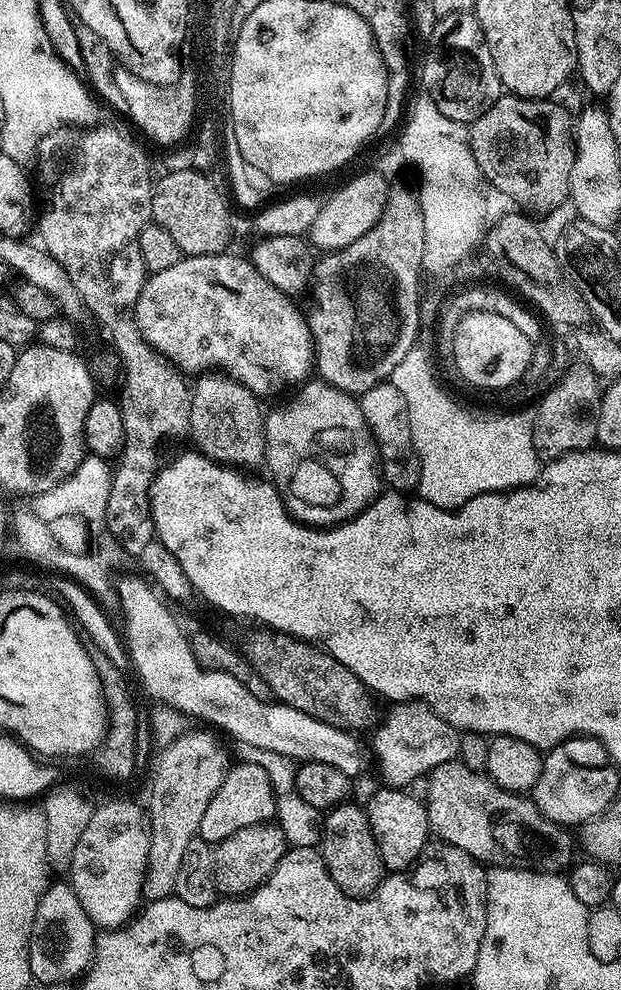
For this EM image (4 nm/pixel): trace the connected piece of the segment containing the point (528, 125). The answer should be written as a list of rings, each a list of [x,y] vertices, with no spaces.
[[[501,94],[499,98],[494,102],[494,106],[490,106],[490,110],[486,110],[486,114],[482,114],[482,118],[475,120],[473,124],[468,128],[469,134],[469,146],[472,147],[473,156],[476,159],[478,170],[481,177],[488,184],[492,183],[498,191],[504,196],[512,197],[512,200],[521,209],[527,210],[529,213],[534,212],[552,212],[560,203],[565,203],[568,195],[568,183],[570,182],[570,170],[573,166],[573,160],[576,157],[576,149],[574,145],[574,120],[568,112],[560,104],[555,104],[555,99],[545,98],[543,100],[525,100],[522,96],[513,96],[511,94]]]

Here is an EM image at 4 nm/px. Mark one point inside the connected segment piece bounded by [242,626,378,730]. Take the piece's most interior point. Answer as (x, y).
(300, 674)

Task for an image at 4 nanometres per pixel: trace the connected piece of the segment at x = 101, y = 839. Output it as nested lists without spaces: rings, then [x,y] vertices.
[[[108,800],[105,804],[95,805],[93,817],[87,823],[78,846],[74,848],[73,862],[67,870],[67,875],[72,877],[70,887],[73,894],[77,896],[82,909],[86,910],[97,929],[115,930],[127,925],[137,915],[144,894],[144,874],[148,871],[151,837],[148,818],[141,805],[139,808],[132,800]]]

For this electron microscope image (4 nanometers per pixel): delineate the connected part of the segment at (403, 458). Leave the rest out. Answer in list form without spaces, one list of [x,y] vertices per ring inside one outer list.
[[[391,382],[375,384],[370,390],[359,393],[358,399],[362,414],[372,430],[372,438],[376,441],[383,483],[391,491],[405,494],[419,489],[420,459],[416,457],[416,447],[412,445],[410,414],[406,410],[406,398],[402,398],[402,390],[398,390],[398,386]]]

